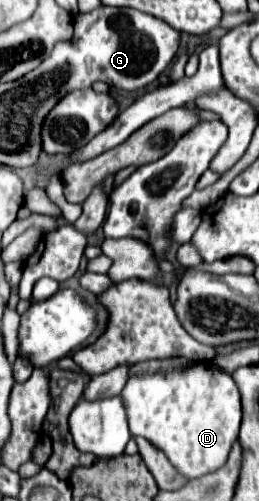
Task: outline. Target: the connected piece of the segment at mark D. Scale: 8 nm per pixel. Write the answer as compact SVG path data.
M210 363L168 375L134 375L120 393L130 417L130 433L146 437L166 453L172 465L188 479L220 469L238 439L240 393L230 375L218 373Z

